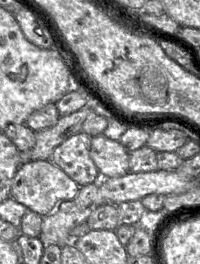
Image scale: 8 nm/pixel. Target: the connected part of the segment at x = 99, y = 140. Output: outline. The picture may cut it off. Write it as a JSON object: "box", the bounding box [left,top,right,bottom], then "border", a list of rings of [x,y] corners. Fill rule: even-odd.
{"box":[90,135,130,178],"border":[[[105,135],[91,139],[90,156],[101,178],[116,178],[130,172],[129,151],[119,142]]]}

